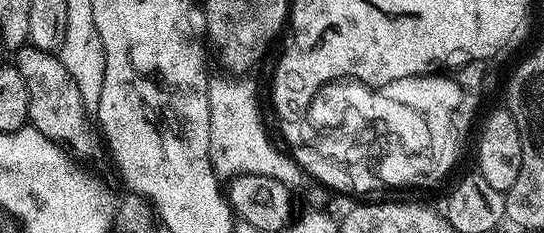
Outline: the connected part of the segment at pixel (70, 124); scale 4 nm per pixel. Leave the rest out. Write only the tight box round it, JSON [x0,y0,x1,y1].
[16,43,104,158]

